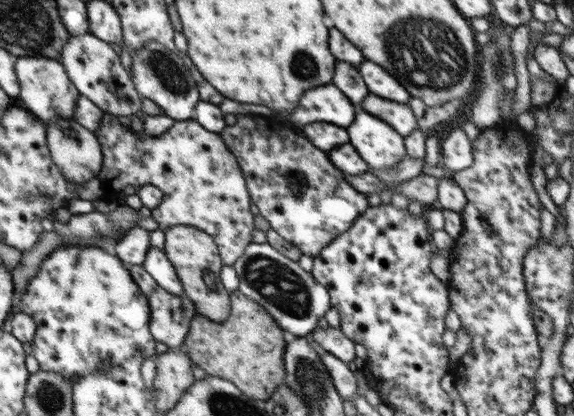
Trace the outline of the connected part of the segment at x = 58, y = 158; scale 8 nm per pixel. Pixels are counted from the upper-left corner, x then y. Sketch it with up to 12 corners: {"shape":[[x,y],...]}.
{"shape":[[74,118],[47,126],[49,154],[67,181],[101,171],[102,148]]}

